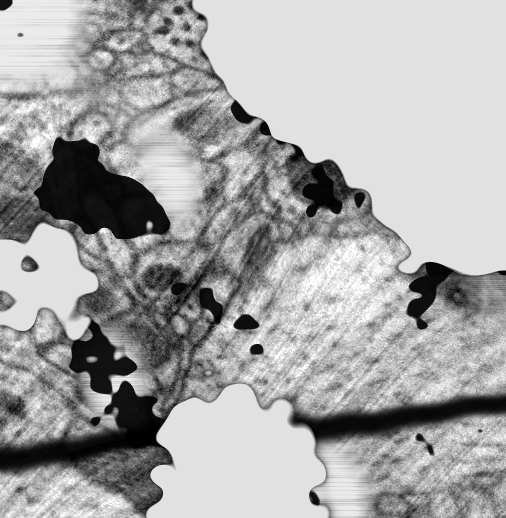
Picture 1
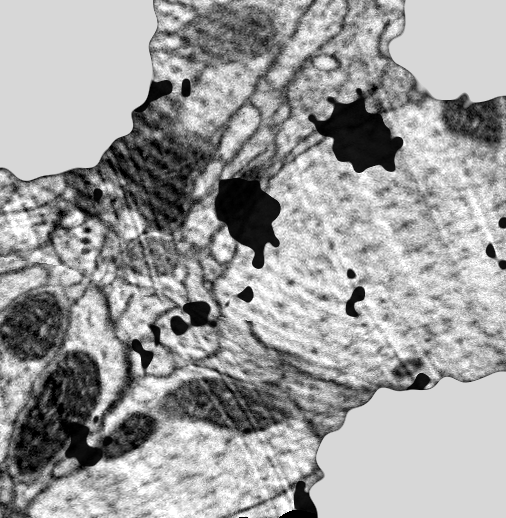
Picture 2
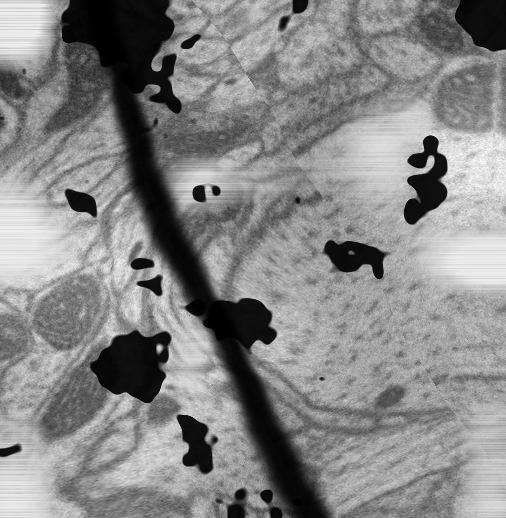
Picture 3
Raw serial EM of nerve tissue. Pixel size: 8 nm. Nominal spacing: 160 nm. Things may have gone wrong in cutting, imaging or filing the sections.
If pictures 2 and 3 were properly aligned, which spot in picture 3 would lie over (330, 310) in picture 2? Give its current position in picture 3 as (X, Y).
(328, 347)

